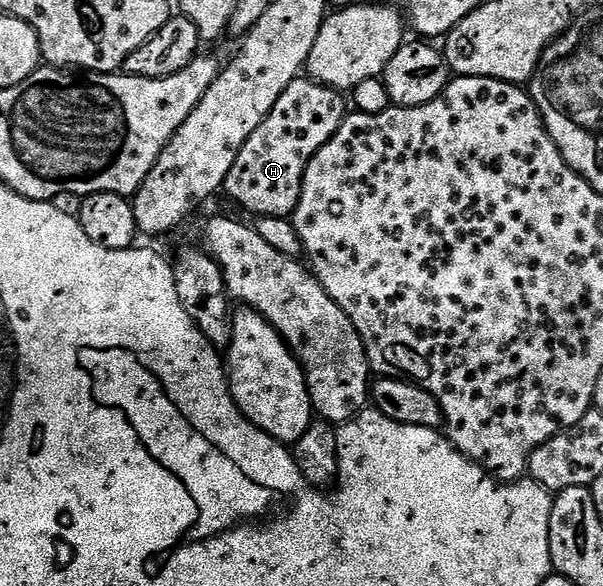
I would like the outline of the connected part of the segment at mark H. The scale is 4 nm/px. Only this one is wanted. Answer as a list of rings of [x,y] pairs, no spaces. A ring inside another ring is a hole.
[[[308,76],[287,84],[283,96],[275,100],[275,108],[271,108],[267,120],[251,132],[235,164],[231,164],[223,194],[253,214],[254,219],[289,218],[299,204],[307,164],[315,152],[335,136],[347,117],[345,102],[347,106],[347,98],[342,91],[333,90]]]

